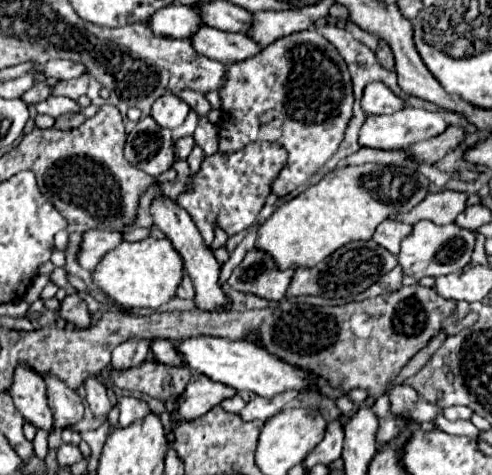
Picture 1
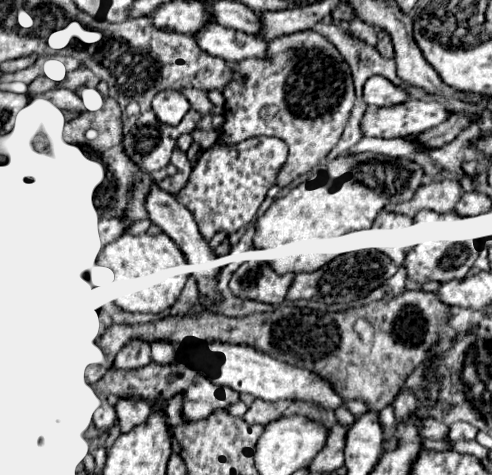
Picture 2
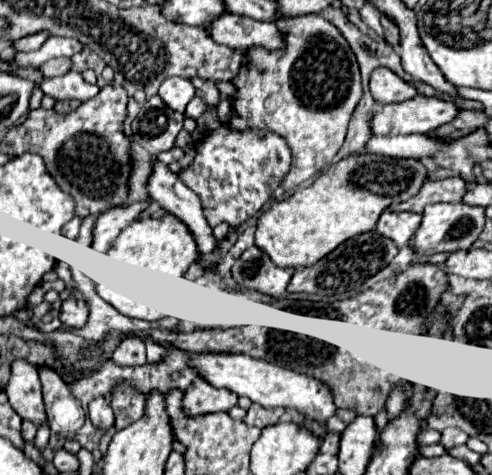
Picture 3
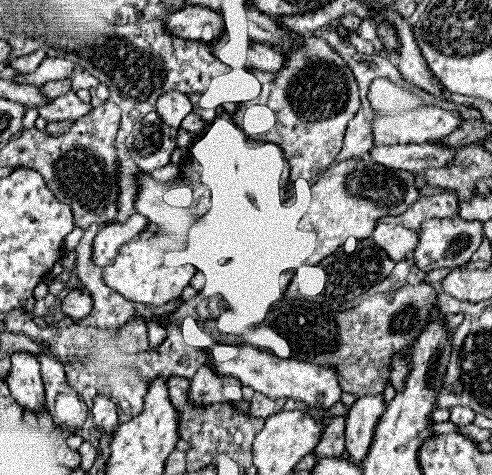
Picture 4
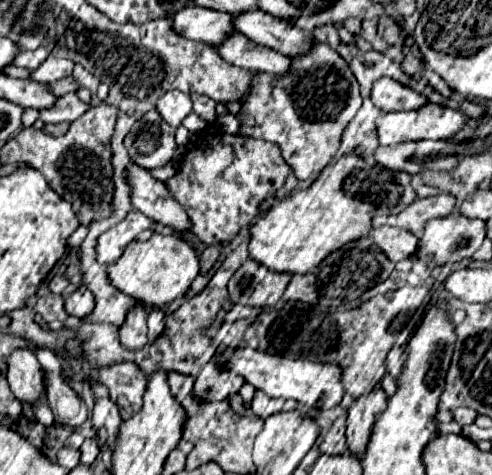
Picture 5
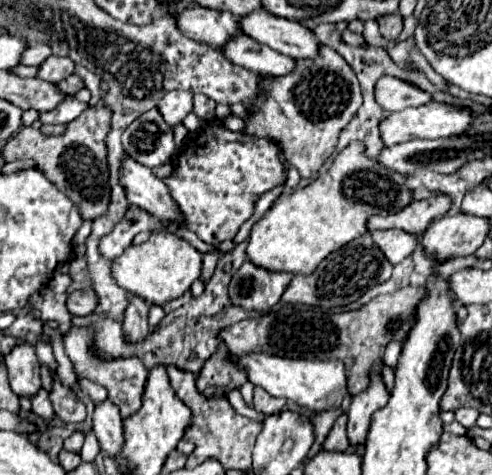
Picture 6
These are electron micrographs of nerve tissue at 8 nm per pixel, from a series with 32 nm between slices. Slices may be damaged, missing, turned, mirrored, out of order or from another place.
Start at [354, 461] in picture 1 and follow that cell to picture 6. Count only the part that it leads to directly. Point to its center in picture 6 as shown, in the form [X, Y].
[372, 400]

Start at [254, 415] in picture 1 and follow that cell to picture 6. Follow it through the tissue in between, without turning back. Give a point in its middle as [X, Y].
[262, 403]

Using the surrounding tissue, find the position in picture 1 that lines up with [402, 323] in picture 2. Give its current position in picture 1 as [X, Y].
[400, 316]

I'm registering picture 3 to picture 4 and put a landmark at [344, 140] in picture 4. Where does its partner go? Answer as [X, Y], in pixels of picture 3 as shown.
[346, 132]

